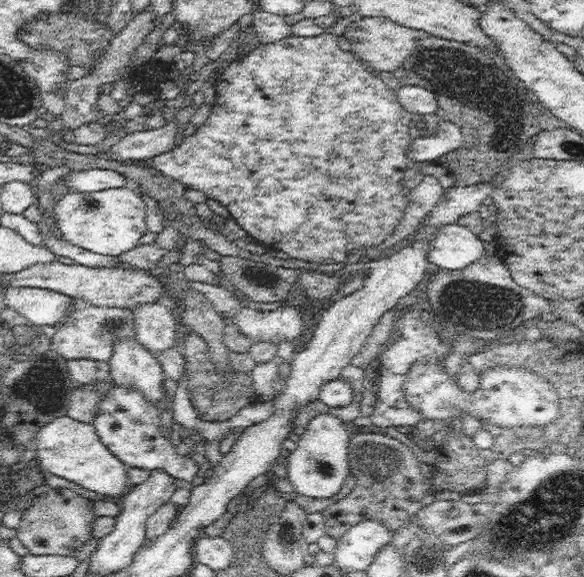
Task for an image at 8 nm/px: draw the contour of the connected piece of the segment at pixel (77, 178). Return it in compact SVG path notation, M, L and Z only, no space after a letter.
M88 169L88 171L71 171L62 178L67 187L74 193L92 193L104 189L125 187L123 173L110 169Z

